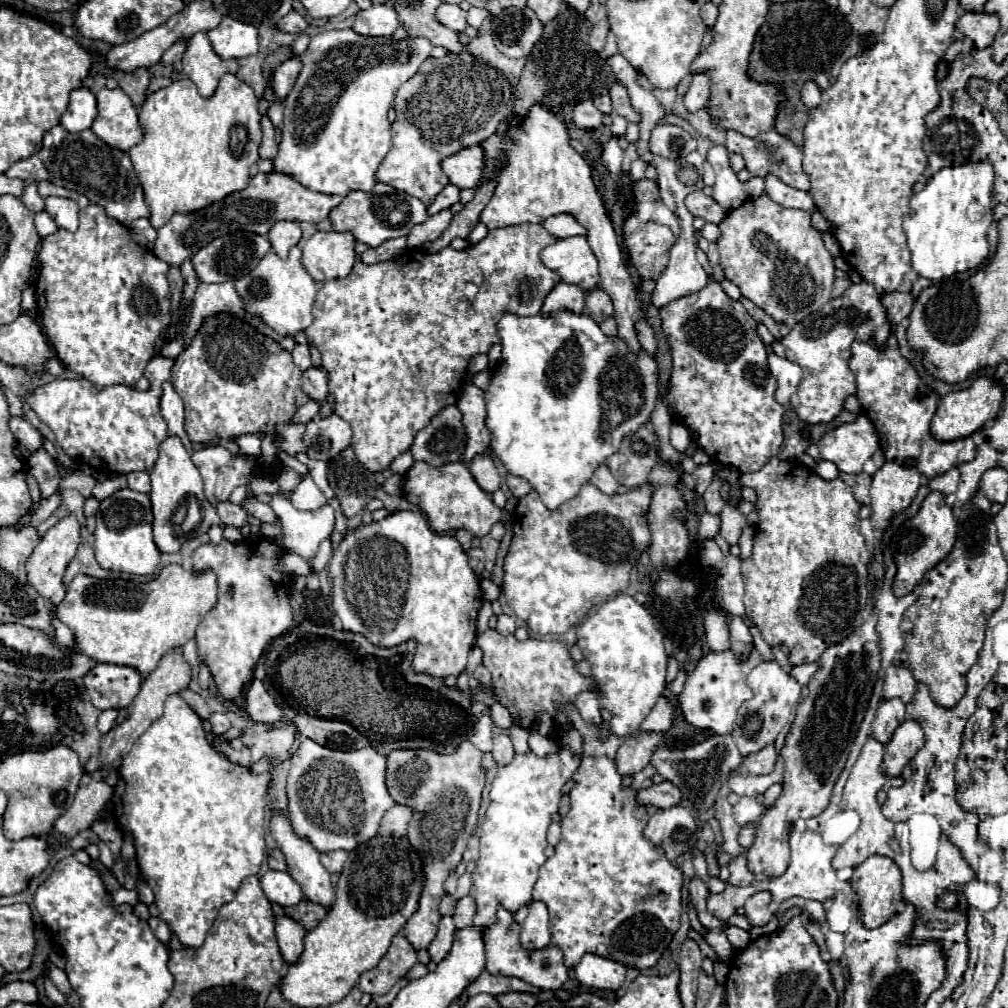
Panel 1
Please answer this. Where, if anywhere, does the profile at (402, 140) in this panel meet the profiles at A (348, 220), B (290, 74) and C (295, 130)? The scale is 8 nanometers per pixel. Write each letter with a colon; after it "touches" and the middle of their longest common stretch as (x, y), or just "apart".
A: touches (403, 192)
B: apart
C: touches (408, 79)

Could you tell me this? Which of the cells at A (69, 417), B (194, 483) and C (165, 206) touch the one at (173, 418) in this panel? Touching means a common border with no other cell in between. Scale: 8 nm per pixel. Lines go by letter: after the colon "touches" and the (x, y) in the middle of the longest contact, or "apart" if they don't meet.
A: touches (160, 406)
B: touches (182, 442)
C: apart

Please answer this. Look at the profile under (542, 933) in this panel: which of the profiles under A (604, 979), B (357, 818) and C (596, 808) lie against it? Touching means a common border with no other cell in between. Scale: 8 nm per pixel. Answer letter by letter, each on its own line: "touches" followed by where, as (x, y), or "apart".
A: apart
B: apart
C: touches (548, 917)

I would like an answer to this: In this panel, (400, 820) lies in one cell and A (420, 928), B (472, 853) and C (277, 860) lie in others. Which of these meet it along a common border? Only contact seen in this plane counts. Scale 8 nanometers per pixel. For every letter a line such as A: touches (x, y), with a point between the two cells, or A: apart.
A: touches (409, 818)
B: apart
C: apart

